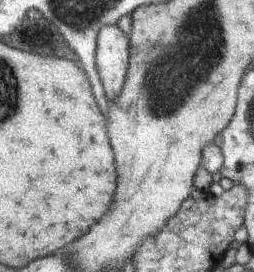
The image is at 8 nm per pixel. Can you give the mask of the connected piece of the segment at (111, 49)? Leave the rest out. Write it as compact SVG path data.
M114 25L103 27L98 35L97 68L107 91L107 99L115 99L123 87L127 73L129 39Z

